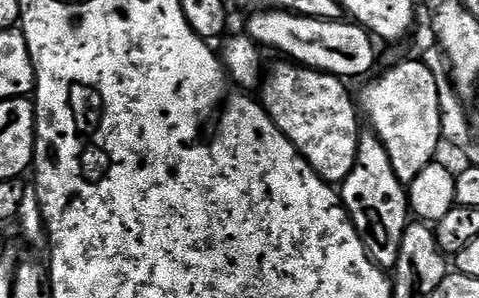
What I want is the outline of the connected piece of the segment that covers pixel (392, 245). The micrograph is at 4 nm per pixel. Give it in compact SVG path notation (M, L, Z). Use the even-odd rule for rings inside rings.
M362 134L357 146L355 169L351 169L345 182L340 184L339 194L370 259L382 269L396 268L401 245L407 238L405 226L411 220L409 197L406 184L395 177L395 169L391 169L391 157L387 157L387 149L383 149L377 135Z

